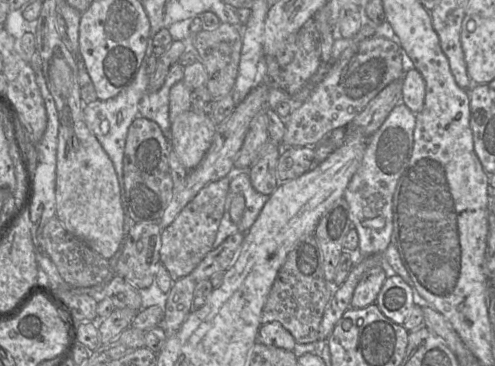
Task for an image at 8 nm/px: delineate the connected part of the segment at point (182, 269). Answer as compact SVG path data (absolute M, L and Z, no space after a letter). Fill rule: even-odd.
M228 177L213 181L180 211L173 222L162 229L160 260L173 281L191 273L214 248L216 234L226 209L231 180Z

